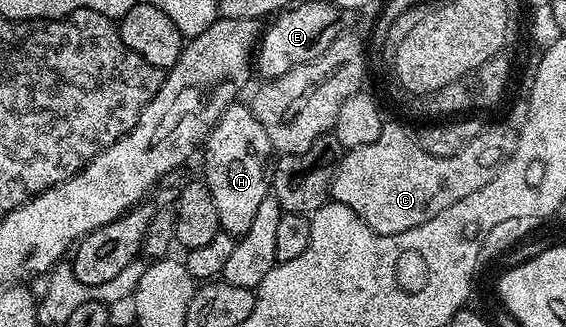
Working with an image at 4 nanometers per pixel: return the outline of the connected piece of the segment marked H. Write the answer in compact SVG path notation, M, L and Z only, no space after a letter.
M232 104L219 117L201 150L201 178L213 196L213 204L217 204L219 229L232 236L249 232L249 224L253 224L253 216L261 200L265 200L269 193L269 163L272 161L271 154L273 155L271 141L265 128L261 128L261 120L257 120L250 105L239 105Z

